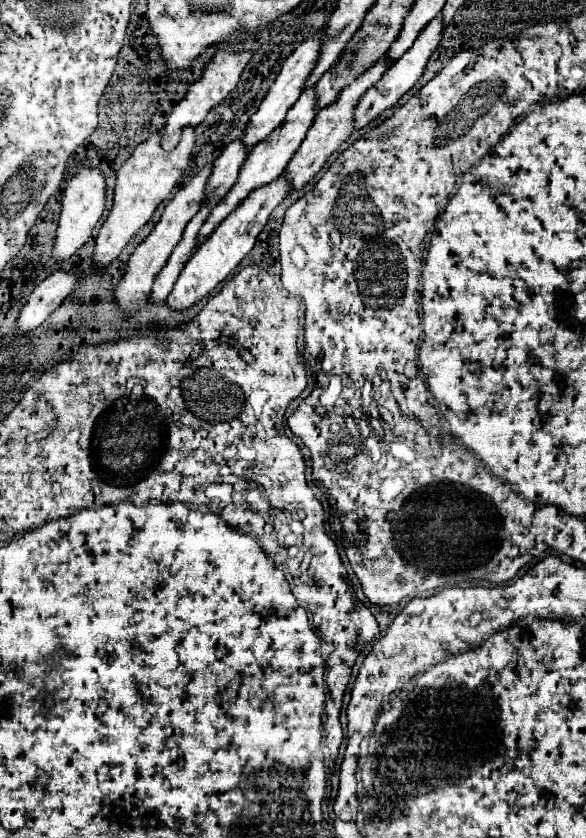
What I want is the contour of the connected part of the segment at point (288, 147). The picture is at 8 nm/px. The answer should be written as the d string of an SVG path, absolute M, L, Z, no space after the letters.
M312 88L310 92L302 92L302 96L300 96L298 102L294 104L294 108L290 108L290 112L286 114L286 120L284 120L262 144L256 144L256 146L248 152L248 158L244 160L244 164L242 164L242 168L240 168L240 174L238 174L236 184L230 188L230 192L226 194L226 198L224 198L220 204L216 204L216 206L212 208L210 216L208 216L206 222L202 224L202 228L200 228L200 232L198 232L198 244L196 244L196 246L200 246L200 244L216 230L216 226L218 226L244 198L248 198L248 194L250 194L252 190L256 190L256 188L260 188L260 186L266 186L266 184L274 182L274 180L280 176L284 164L286 164L286 162L290 160L290 156L296 152L298 144L302 144L302 140L304 140L304 136L306 136L310 124L314 122L314 116L316 116L316 112L314 112L314 88Z

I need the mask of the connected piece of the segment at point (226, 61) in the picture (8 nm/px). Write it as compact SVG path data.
M224 48L218 50L218 54L214 56L214 60L204 70L204 76L190 86L186 98L180 104L174 106L174 110L172 110L166 126L162 128L162 140L160 140L160 144L162 144L162 148L166 152L170 152L172 148L176 148L176 144L180 142L180 136L182 136L182 128L186 128L186 126L196 128L198 124L202 124L206 120L206 114L216 104L220 104L234 90L234 86L240 80L240 74L242 74L242 70L244 70L244 66L248 64L250 58L252 58L252 52L232 52L232 50L224 50Z

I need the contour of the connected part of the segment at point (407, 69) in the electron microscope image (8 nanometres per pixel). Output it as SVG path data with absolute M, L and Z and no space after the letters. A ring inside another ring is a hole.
M438 16L438 20L432 20L428 26L426 26L426 32L422 32L422 36L418 36L418 40L414 42L414 46L410 48L410 52L406 52L406 56L402 56L402 60L394 62L394 66L388 68L386 76L382 76L382 80L378 80L378 84L374 84L374 88L370 88L370 92L366 92L360 102L356 104L356 110L354 110L354 132L368 126L372 120L376 120L384 110L392 108L416 82L418 78L422 76L424 68L426 68L426 62L430 58L430 54L436 50L436 46L440 44L440 38L442 38L442 20Z

